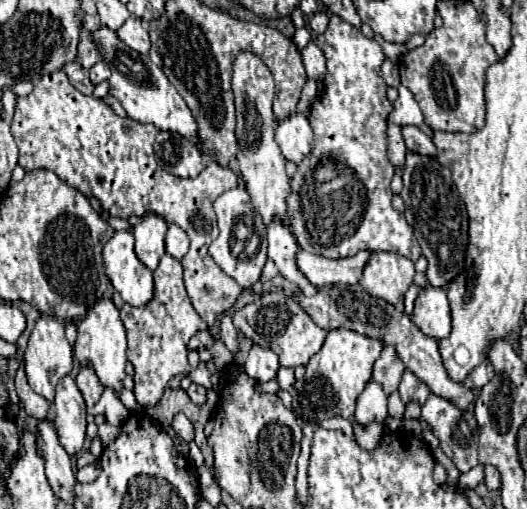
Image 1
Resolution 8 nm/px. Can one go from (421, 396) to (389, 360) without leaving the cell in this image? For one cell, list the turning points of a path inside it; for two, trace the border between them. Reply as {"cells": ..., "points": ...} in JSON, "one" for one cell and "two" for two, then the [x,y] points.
{"cells":"two","points":[[398,390],[403,372],[406,369]]}

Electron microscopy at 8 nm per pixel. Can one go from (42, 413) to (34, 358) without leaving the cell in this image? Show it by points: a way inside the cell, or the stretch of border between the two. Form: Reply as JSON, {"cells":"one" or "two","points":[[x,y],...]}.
{"cells":"two","points":[[23,366],[29,386],[37,394],[47,398],[51,404]]}

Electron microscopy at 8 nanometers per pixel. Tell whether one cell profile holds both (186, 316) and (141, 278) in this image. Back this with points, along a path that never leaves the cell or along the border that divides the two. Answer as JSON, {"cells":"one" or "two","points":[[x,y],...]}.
{"cells":"two","points":[[125,303],[131,304],[131,306],[143,307],[147,302],[151,301],[154,292],[152,271]]}

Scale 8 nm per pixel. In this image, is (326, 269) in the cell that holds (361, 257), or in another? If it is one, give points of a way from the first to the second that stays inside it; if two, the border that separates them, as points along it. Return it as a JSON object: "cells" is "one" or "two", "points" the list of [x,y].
{"cells":"one","points":[[344,267]]}

